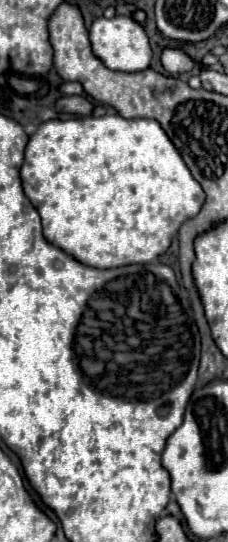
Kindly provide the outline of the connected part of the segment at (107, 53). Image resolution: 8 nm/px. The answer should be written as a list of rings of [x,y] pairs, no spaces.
[[[114,16],[114,18],[96,18],[90,26],[90,44],[92,52],[110,68],[120,72],[140,72],[150,66],[152,60],[152,48],[148,42],[146,32],[138,22],[134,22],[130,16]]]

